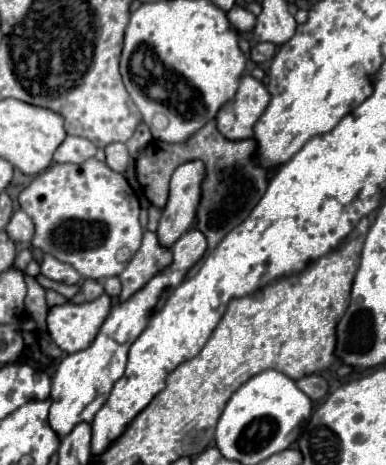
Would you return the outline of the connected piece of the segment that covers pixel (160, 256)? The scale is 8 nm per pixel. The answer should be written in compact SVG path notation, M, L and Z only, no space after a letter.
M145 232L141 248L131 258L131 262L125 266L125 270L119 274L119 280L123 286L119 302L125 302L129 296L141 290L149 282L149 278L153 278L153 274L171 266L171 262L173 262L171 250L163 248L157 242L155 232Z

